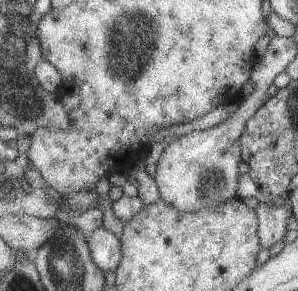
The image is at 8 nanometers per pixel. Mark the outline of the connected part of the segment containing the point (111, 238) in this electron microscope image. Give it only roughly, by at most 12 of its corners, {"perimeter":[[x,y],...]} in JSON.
{"perimeter":[[100,226],[88,243],[98,267],[116,274],[123,260],[120,237]]}

